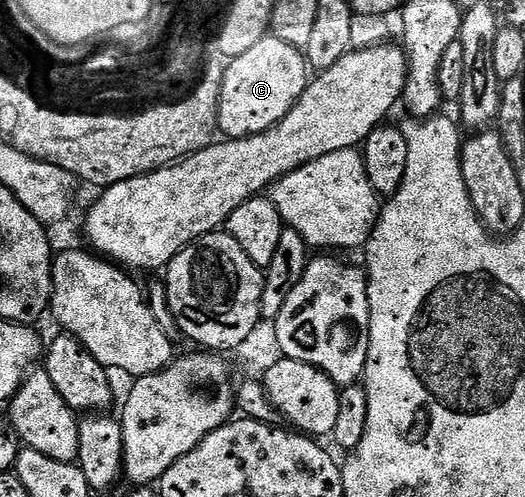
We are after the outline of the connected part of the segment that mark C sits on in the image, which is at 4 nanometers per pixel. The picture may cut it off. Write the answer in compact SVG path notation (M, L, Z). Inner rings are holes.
M274 37L257 41L257 45L253 45L253 49L241 53L241 57L230 60L223 68L218 130L222 134L224 131L224 136L227 139L247 139L250 135L256 135L267 131L270 127L276 127L287 116L289 109L293 109L293 105L307 88L308 82L309 68L304 52L300 48L285 45L285 41Z

